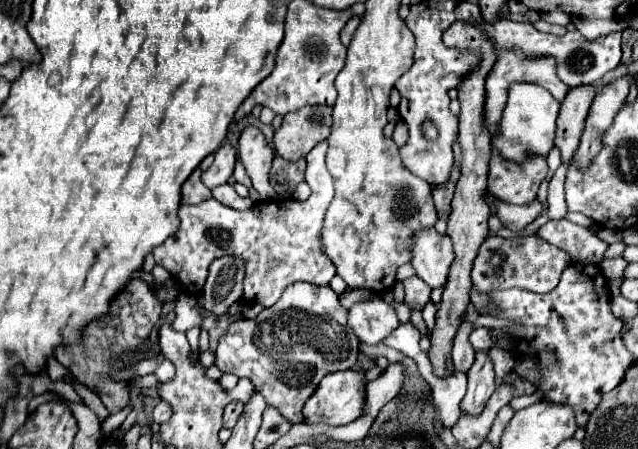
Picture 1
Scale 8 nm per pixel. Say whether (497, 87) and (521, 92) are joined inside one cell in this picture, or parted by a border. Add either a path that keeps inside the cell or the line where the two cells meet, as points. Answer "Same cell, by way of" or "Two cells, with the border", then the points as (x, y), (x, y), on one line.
Two cells, with the border (496, 128), (508, 99), (509, 87), (513, 83), (529, 82), (530, 84), (541, 85), (542, 88), (548, 89), (553, 94), (553, 97), (557, 99)

